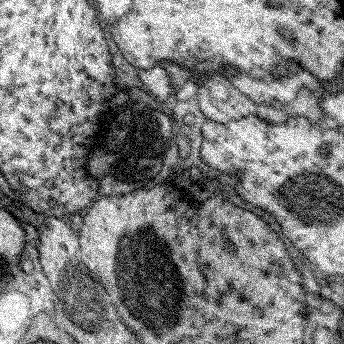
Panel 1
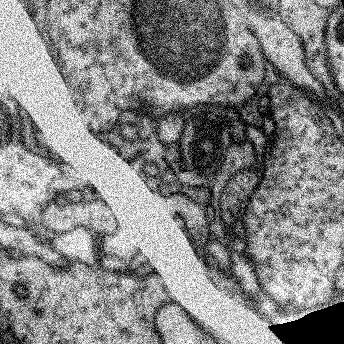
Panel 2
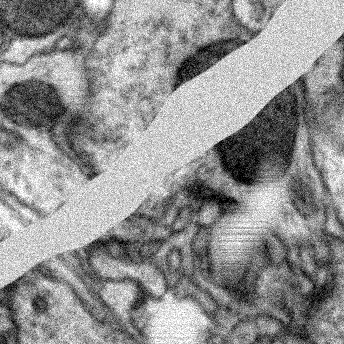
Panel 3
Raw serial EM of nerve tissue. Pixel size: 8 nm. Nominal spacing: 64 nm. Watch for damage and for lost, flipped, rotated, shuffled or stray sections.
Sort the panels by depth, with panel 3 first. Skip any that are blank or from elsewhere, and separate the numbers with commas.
3, 2, 1

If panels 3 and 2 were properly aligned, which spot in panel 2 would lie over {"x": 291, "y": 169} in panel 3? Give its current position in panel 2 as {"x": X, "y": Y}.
{"x": 229, "y": 47}

